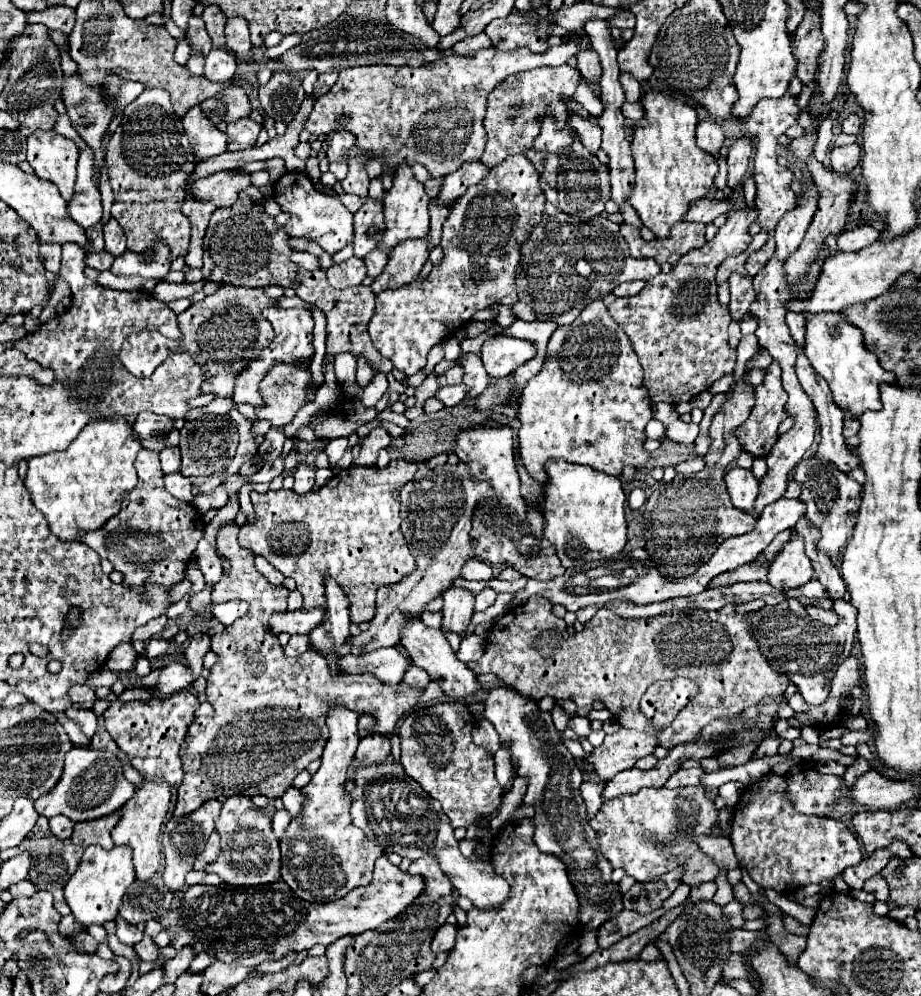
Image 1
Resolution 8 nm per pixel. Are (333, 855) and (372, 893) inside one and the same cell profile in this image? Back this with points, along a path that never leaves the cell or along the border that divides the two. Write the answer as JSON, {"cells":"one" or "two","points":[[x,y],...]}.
{"cells":"two","points":[[280,879],[283,879],[299,898],[312,903],[328,903],[328,901],[342,898],[352,889],[370,884],[375,862],[385,854]]}

